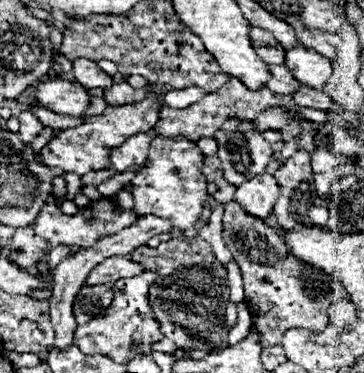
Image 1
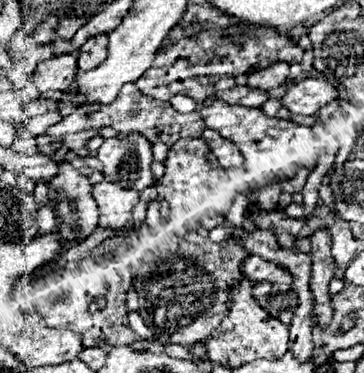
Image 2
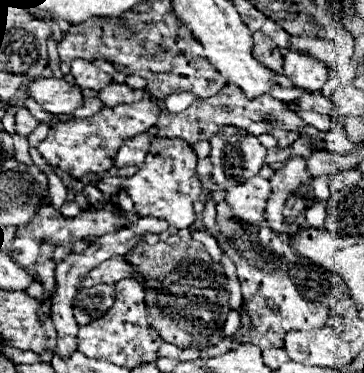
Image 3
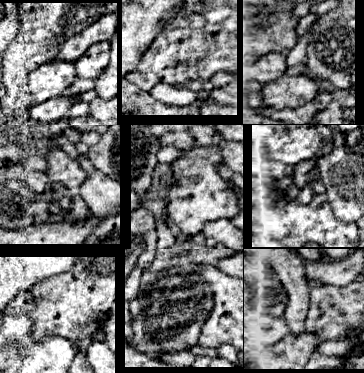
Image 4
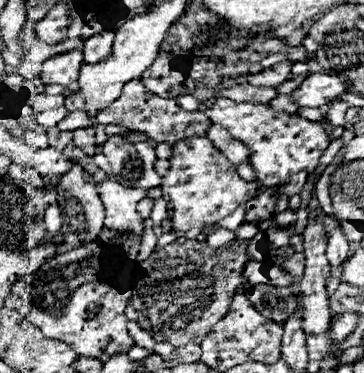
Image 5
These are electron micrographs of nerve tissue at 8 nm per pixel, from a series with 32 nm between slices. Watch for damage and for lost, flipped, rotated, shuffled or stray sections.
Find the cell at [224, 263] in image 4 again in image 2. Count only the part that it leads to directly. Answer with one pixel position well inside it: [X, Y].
[257, 270]

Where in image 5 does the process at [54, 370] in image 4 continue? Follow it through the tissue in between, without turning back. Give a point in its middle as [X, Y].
[18, 342]

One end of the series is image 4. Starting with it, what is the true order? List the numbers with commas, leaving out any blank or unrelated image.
4, 1, 3, 2, 5

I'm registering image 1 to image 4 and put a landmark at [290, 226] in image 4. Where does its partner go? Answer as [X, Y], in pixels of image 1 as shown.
[81, 234]

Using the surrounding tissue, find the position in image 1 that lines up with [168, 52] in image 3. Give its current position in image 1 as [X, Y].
[169, 51]

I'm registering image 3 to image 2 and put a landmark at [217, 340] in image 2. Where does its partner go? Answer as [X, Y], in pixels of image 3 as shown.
[150, 342]

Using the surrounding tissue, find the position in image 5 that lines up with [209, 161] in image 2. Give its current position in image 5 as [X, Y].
[216, 160]

